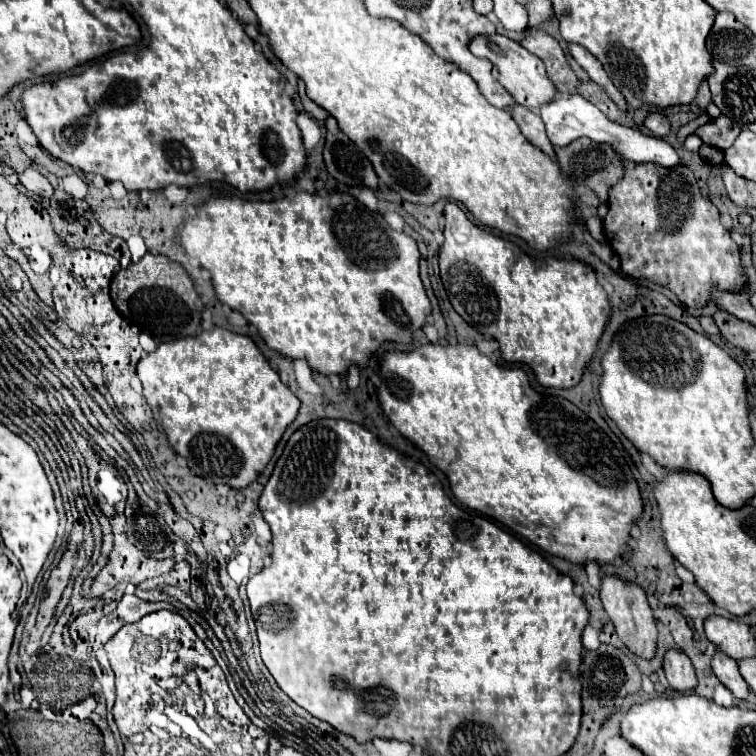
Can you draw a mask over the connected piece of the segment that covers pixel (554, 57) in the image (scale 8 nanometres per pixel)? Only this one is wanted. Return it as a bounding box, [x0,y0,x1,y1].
[521,29,579,95]

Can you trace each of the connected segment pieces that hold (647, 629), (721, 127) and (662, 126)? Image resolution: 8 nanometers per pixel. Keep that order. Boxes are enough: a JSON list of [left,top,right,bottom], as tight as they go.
[[601,577,657,659],[697,115,739,151],[645,113,671,137]]

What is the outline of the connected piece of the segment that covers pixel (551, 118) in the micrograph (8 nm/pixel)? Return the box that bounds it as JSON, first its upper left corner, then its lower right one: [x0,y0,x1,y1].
[539,95,679,167]

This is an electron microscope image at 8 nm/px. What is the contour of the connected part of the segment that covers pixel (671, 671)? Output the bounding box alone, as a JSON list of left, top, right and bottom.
[663,649,697,691]

